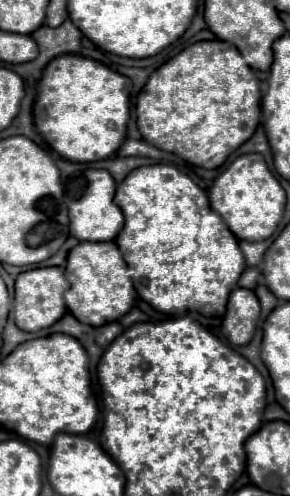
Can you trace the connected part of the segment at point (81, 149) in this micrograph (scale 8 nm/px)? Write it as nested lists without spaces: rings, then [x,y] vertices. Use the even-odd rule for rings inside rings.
[[[59,55],[43,71],[33,105],[35,127],[55,153],[75,163],[101,161],[117,153],[129,121],[131,81],[107,65],[81,55]]]

